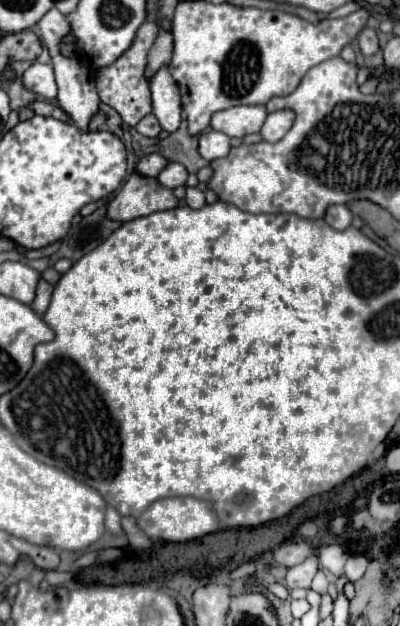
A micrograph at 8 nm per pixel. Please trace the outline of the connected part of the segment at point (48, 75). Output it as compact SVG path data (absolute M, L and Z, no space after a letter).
M34 62L26 72L24 72L24 86L32 92L36 92L38 96L46 98L46 100L54 100L56 98L56 78L54 78L54 68L52 64L40 64Z

